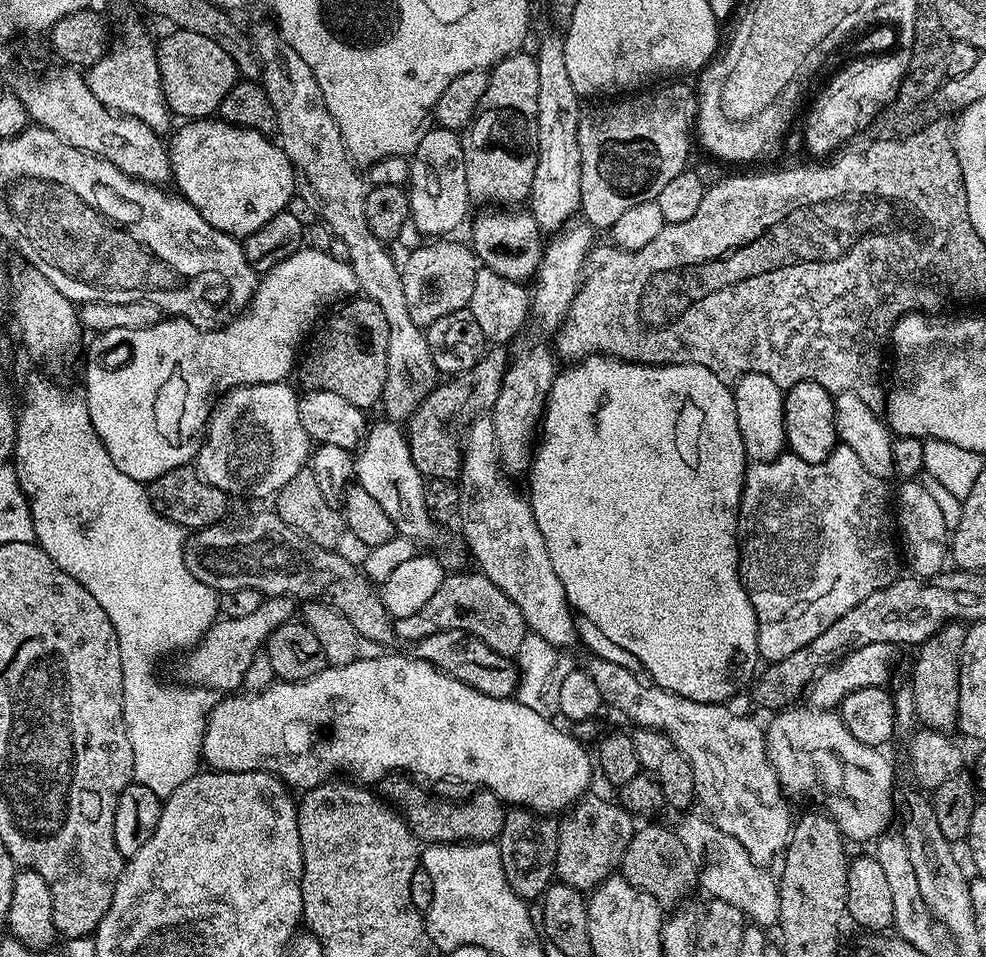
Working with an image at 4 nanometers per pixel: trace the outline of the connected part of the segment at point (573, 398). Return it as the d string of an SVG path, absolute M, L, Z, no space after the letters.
M585 356L583 360L568 366L565 372L563 369L552 383L544 410L542 431L538 436L538 447L526 476L526 499L532 505L534 522L538 522L542 538L546 538L550 566L554 566L554 574L558 574L562 590L566 590L566 598L573 613L589 619L611 642L634 654L643 671L648 672L647 679L651 683L682 698L707 704L731 701L731 696L757 675L756 664L760 655L754 606L740 578L736 515L744 493L744 473L750 461L742 446L742 434L738 431L738 414L734 410L732 393L733 389L726 381L718 374L706 370L706 366L630 364L611 356Z

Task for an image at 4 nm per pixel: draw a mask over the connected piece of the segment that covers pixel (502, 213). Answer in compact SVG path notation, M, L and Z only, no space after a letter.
M484 210L472 224L470 247L481 265L504 278L528 282L536 275L546 247L538 222L528 210Z

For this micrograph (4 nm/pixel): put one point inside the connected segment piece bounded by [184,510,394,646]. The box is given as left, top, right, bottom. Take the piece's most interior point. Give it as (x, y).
(264, 553)

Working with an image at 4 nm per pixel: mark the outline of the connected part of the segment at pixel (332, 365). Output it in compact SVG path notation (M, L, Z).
M367 298L356 299L341 303L335 309L337 312L319 325L320 333L311 337L312 345L310 340L308 353L306 348L299 361L298 376L300 372L300 380L305 384L305 389L314 392L330 390L330 394L339 394L346 398L346 402L354 402L354 406L371 410L375 404L377 407L381 403L384 395L390 325L386 322L386 314L382 314L382 306Z

